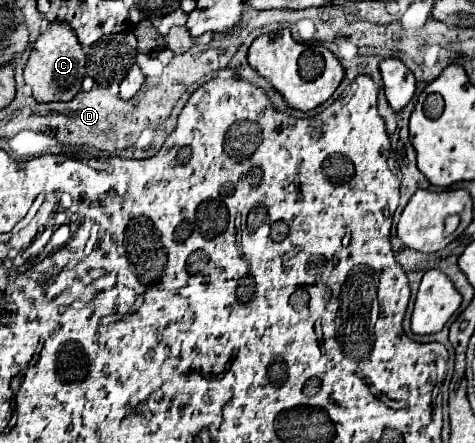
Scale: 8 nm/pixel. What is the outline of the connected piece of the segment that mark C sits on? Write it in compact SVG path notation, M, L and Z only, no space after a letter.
M42 19L42 31L38 39L32 43L30 57L24 65L24 81L32 89L32 97L40 103L70 101L82 87L84 63L84 51L80 41L72 33L72 27L68 27L68 23L62 23L60 19Z

